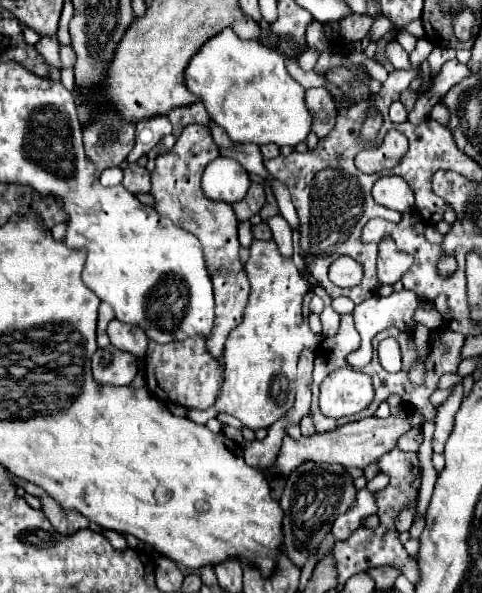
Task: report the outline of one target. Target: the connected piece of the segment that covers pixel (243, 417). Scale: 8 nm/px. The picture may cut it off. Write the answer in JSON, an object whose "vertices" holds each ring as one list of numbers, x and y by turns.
{"vertices":[[253,241,245,271,251,293,241,325,229,333,225,343,225,381,221,395,209,409,187,409,187,417,201,425,219,413,237,417,249,429,269,427,275,419,281,419,295,401,299,353,319,343,319,335,309,329,311,285,291,259,279,255,275,241]]}

